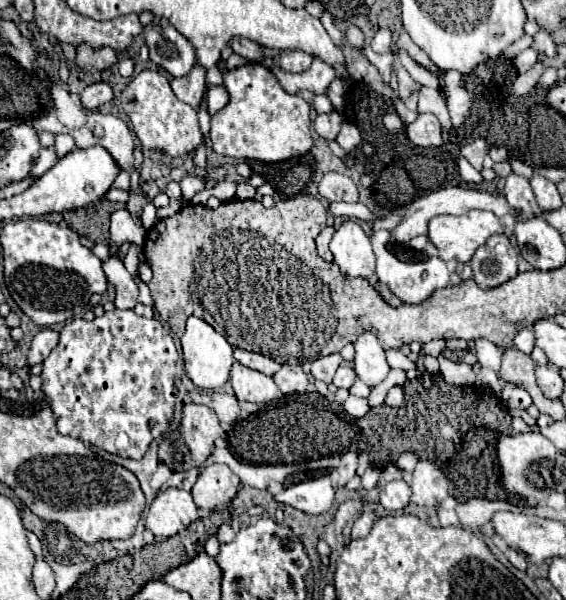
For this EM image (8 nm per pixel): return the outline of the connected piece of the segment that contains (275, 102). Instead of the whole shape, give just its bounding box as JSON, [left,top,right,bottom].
[211,63,311,163]

